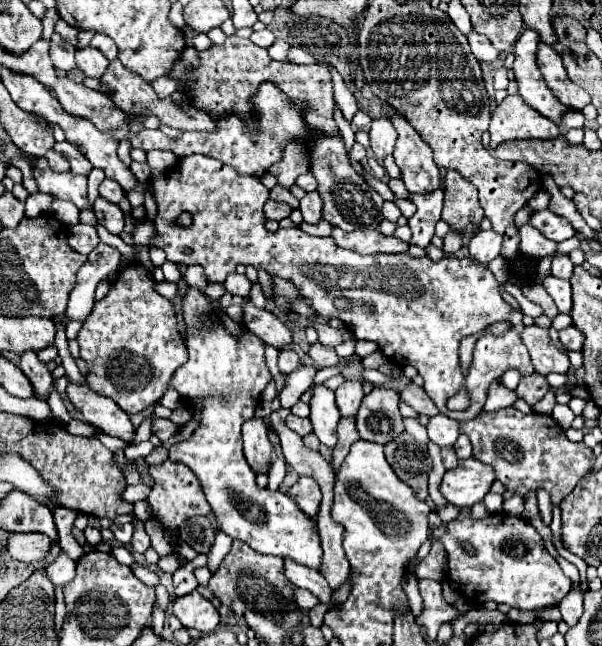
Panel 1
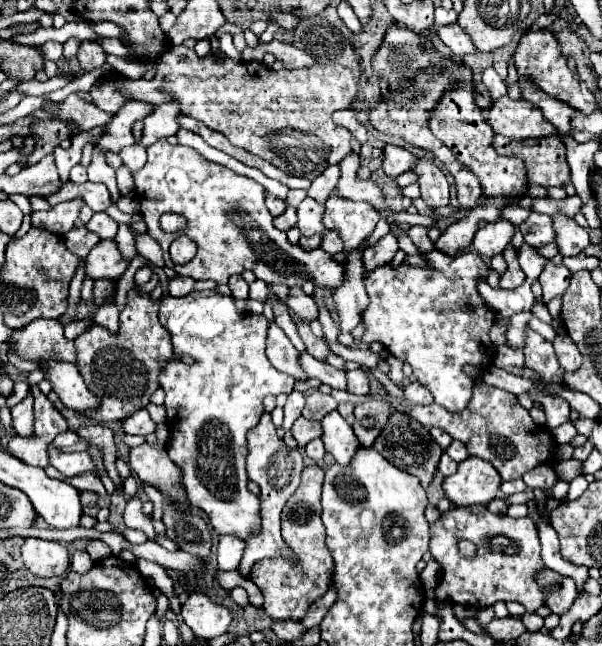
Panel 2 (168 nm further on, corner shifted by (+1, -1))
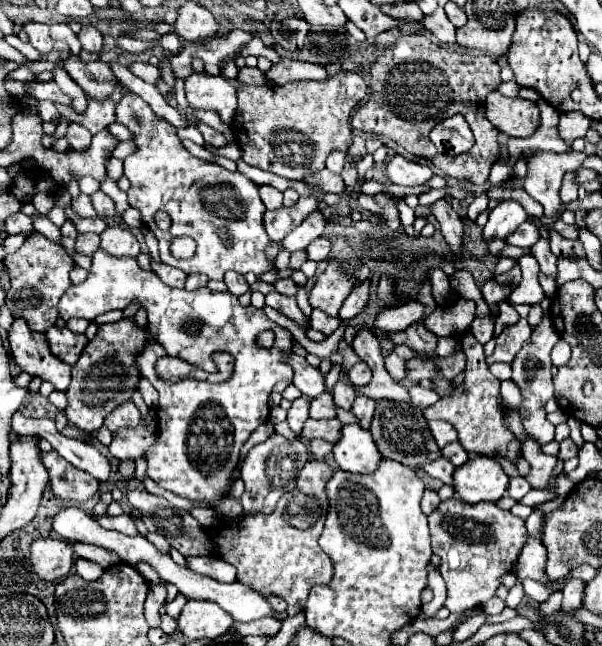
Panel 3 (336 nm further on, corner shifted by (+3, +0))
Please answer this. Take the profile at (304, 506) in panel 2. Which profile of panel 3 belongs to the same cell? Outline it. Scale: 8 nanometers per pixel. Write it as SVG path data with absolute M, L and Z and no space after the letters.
M310 460L300 470L296 488L280 498L272 514L242 514L228 522L216 522L206 530L214 552L224 562L236 566L238 582L252 586L264 596L274 594L284 598L288 602L288 616L304 610L304 602L314 584L328 584L332 578L332 560L318 546L328 514L324 486L332 474L334 470L324 460Z

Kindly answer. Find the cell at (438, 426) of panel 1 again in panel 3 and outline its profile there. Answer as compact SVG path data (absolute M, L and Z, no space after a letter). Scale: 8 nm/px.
M432 420L432 422L428 422L428 426L430 426L430 432L432 432L432 436L434 436L434 440L436 440L436 444L438 444L440 448L444 448L446 444L458 440L456 428L454 428L450 422Z

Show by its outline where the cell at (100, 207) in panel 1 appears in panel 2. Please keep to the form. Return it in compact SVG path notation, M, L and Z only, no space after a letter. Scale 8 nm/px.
M104 211L100 213L94 213L90 223L86 225L90 231L94 231L100 239L114 239L116 237L116 231L118 231L118 223Z

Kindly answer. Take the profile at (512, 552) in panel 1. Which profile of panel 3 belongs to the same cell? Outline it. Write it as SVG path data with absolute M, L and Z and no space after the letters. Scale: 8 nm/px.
M448 498L428 516L432 534L432 550L442 558L440 574L448 586L446 608L462 614L490 600L500 584L500 576L508 574L526 544L524 520L502 510L496 502L466 504L458 498Z

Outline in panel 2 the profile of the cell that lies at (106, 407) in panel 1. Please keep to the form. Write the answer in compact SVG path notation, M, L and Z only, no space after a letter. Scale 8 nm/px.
M48 361L42 363L42 367L48 367L46 379L50 379L52 389L58 393L60 401L78 413L90 413L94 407L98 407L100 399L86 387L78 367L74 363L62 363L62 361Z

